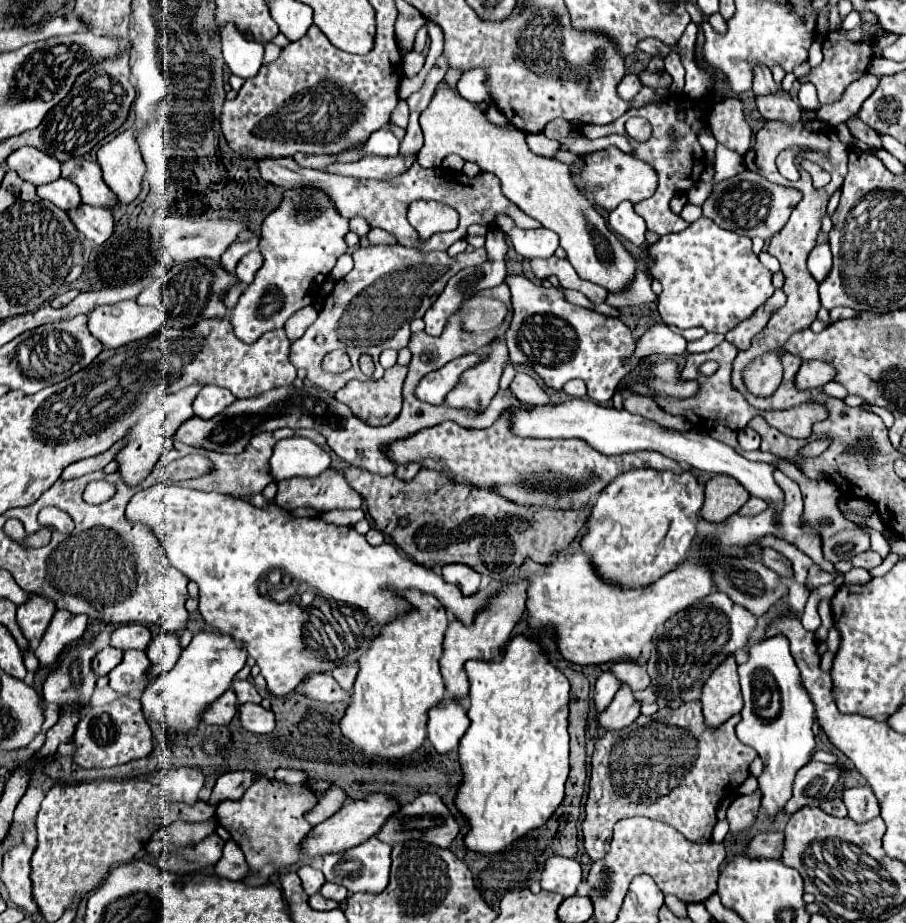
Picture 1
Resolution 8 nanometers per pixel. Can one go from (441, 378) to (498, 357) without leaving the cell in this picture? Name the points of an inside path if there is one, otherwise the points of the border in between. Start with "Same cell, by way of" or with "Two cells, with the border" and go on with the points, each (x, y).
Two cells, with the border (445, 403), (446, 395), (458, 386), (460, 377), (468, 369), (472, 369), (472, 367), (479, 365), (485, 360), (484, 353)

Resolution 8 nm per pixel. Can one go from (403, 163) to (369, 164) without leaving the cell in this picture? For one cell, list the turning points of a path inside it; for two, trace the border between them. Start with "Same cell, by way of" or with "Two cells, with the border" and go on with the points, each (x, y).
Same cell, by way of (386, 165)

